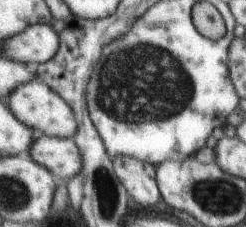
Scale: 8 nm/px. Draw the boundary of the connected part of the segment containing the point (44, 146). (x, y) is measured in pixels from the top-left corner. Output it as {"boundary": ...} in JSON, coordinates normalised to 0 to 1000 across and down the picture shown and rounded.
{"boundary":[[[150,590],[126,626],[114,678],[126,700],[187,736],[240,802],[260,806],[305,780],[333,731],[313,634],[293,608],[175,599]]]}

